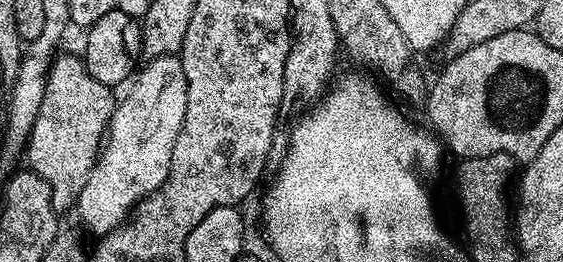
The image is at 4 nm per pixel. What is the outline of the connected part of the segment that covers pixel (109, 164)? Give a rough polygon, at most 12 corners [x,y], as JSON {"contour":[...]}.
{"contour":[[175,54],[112,111],[76,200],[85,228],[124,225],[170,172],[186,116]]}

